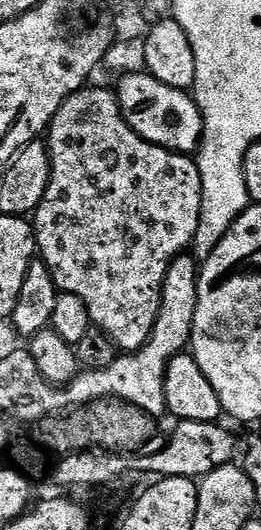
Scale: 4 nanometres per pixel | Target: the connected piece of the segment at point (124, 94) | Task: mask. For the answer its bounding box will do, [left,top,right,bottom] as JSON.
[116,71,201,154]

